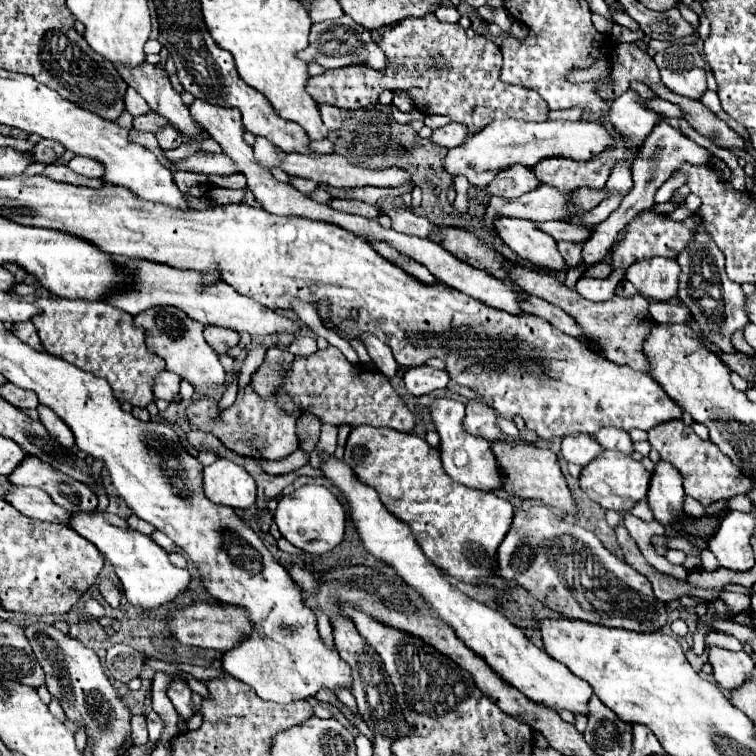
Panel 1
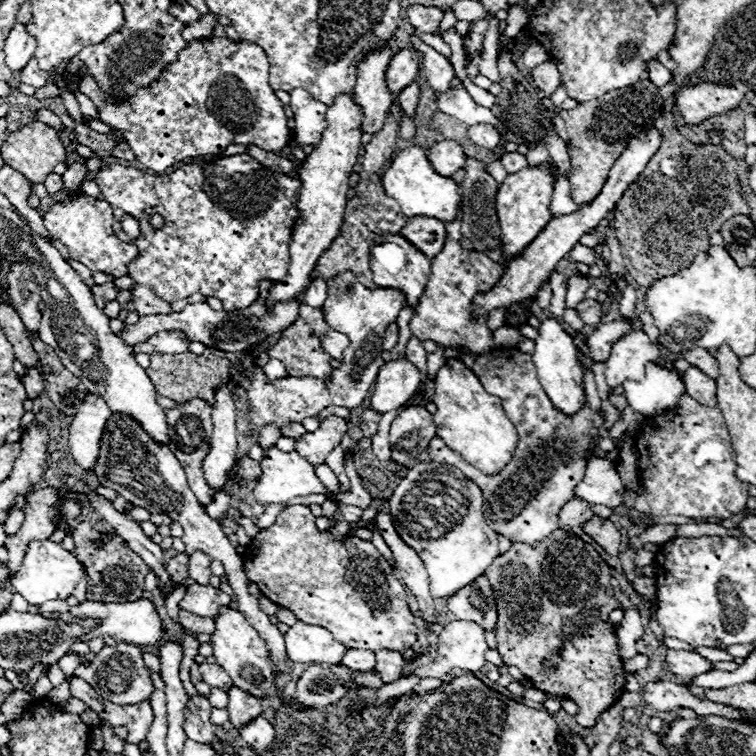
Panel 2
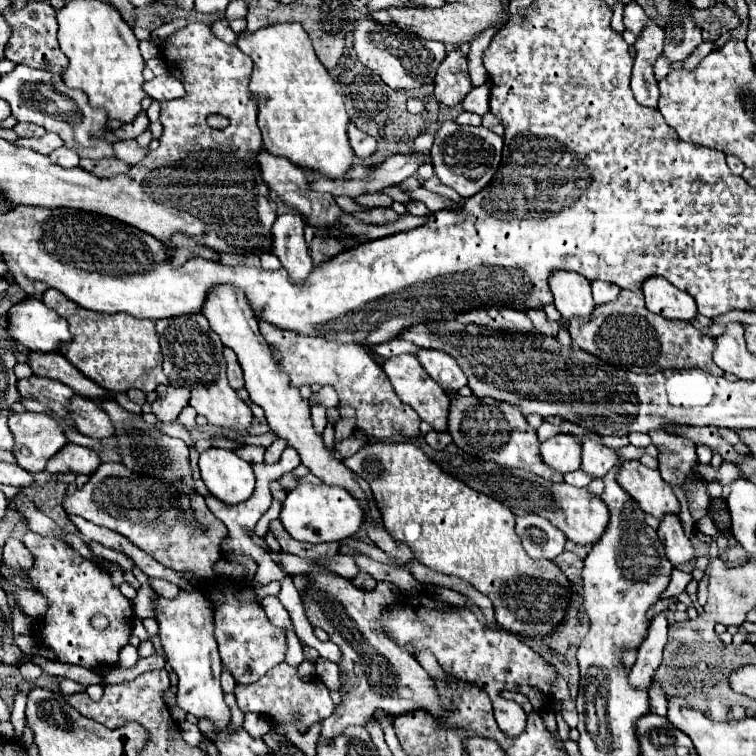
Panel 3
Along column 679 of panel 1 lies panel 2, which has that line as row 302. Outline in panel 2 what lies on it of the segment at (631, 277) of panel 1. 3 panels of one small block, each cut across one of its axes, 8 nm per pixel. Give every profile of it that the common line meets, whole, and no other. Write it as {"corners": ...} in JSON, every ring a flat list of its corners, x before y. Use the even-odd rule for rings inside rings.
{"corners":[[342,96,334,106,328,108,326,120,328,120,328,130,322,136,322,142,318,144,312,154,302,162,302,172,300,172,300,194,298,194,298,218,292,228,292,238,288,242,290,250,290,266,286,278,274,282,268,290,266,298,266,310,272,310,276,302,292,302,294,298,300,298,302,292,308,288,312,280,312,270,318,262,318,256,330,248,330,242,340,234,342,226,342,214,346,208,346,190,348,186,348,176,352,172,352,166,358,160,360,154,360,118,362,112,354,104,352,96]]}

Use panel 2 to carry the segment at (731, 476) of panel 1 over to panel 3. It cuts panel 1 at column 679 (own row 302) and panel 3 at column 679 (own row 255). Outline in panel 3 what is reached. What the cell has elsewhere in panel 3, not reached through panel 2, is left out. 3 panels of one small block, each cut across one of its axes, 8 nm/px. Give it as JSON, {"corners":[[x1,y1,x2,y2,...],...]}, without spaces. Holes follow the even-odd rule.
{"corners":[[650,430,648,436,652,444,658,448,658,462,660,474,670,484,682,484,686,476,692,474,692,466,696,464,696,450,694,444,686,438,672,436,664,430]]}

